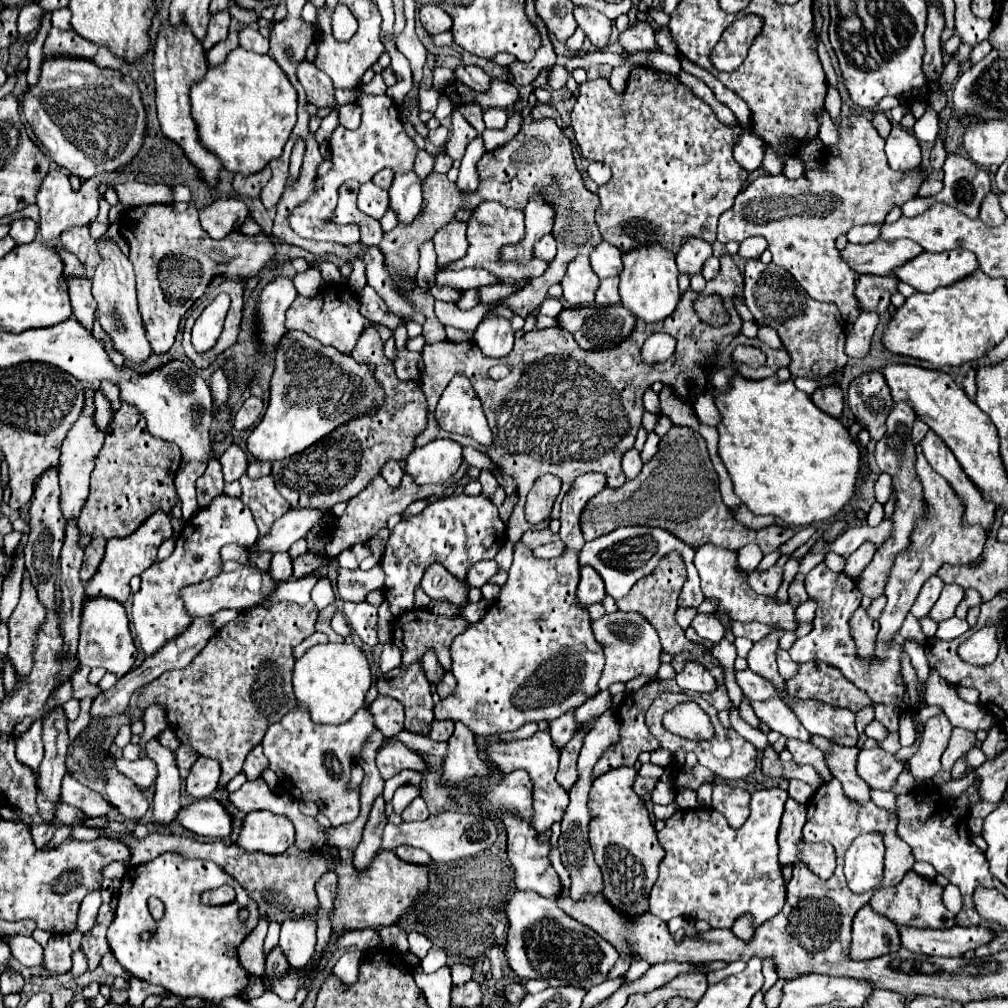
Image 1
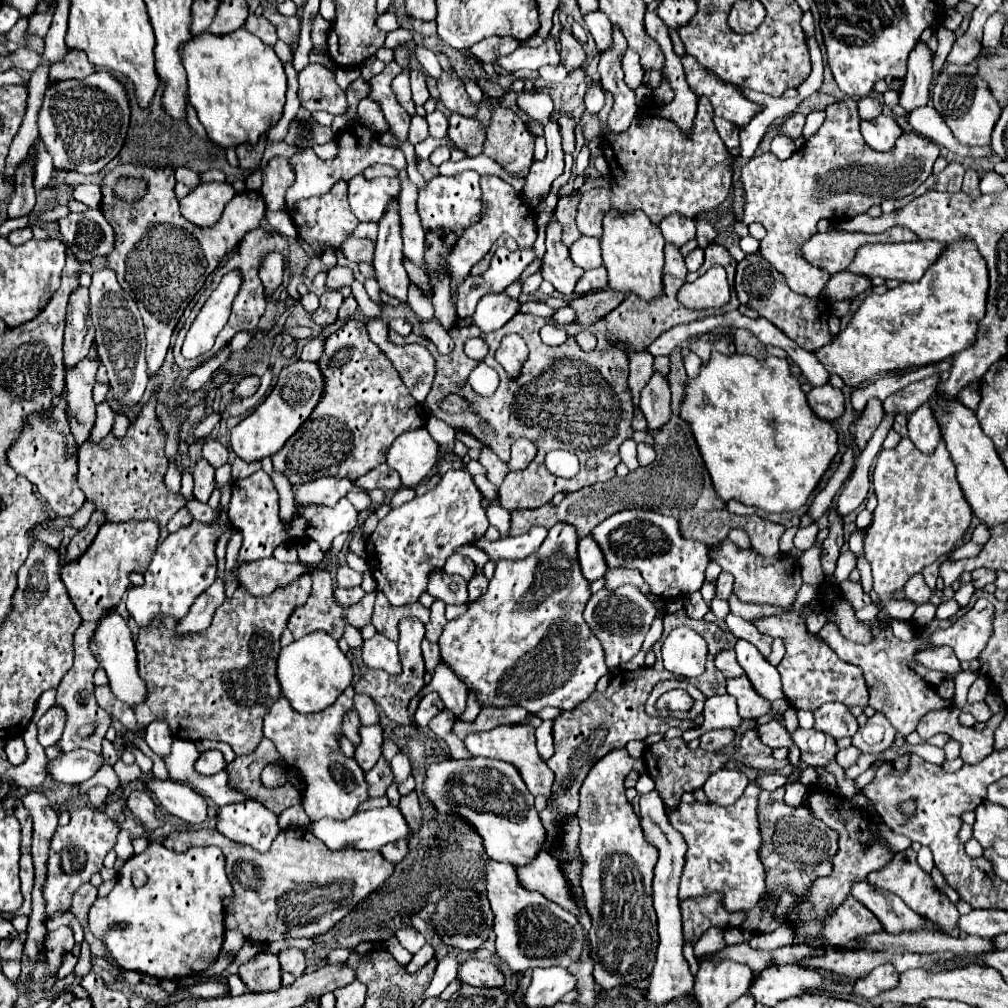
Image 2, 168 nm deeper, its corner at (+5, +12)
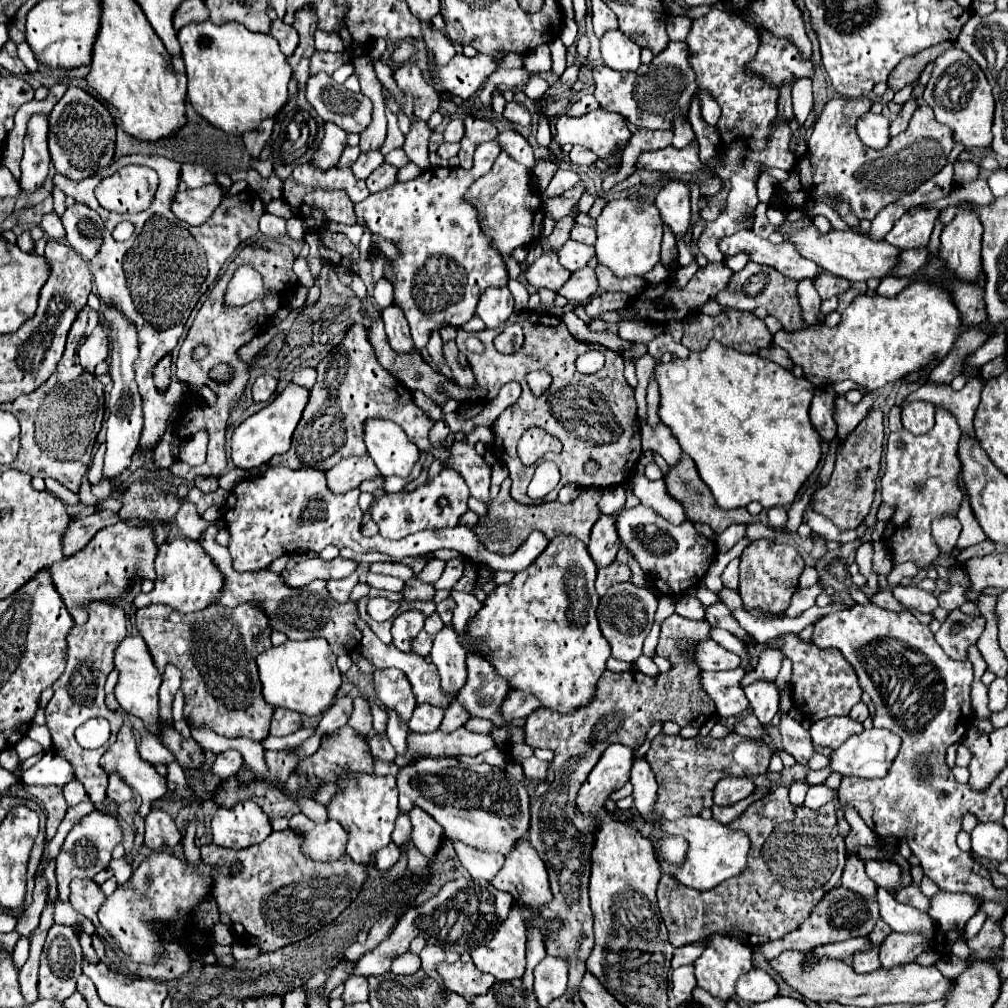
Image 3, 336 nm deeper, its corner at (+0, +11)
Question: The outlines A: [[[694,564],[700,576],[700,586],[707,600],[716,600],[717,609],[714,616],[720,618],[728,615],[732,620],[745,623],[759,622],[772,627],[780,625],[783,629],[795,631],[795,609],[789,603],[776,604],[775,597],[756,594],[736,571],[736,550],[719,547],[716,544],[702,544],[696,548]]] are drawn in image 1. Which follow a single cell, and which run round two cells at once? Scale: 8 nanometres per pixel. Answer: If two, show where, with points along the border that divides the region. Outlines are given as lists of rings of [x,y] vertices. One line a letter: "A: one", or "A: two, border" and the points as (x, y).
A: one

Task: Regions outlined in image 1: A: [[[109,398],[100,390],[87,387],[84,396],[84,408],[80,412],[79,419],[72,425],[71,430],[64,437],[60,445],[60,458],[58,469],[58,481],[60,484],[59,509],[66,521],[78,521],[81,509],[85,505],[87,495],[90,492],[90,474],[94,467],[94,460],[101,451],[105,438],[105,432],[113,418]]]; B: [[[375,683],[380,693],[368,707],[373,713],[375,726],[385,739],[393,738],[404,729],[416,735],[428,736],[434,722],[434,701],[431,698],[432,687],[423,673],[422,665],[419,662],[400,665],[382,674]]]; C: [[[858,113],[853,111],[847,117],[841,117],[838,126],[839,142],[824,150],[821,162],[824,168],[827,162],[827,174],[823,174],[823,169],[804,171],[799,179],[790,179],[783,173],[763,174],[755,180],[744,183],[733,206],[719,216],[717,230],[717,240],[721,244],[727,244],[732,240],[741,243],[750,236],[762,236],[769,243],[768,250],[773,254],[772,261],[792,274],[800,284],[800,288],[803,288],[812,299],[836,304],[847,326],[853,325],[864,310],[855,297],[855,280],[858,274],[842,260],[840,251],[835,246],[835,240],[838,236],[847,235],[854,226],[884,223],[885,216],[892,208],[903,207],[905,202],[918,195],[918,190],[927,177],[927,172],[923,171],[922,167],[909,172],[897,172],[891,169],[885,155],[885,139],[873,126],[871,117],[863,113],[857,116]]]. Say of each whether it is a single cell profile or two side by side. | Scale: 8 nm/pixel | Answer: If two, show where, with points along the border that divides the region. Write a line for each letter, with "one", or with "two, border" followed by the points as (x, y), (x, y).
A: two, border (93, 388), (93, 424), (100, 431), (104, 432)
B: two, border (380, 693), (395, 698), (402, 705), (404, 728)
C: one

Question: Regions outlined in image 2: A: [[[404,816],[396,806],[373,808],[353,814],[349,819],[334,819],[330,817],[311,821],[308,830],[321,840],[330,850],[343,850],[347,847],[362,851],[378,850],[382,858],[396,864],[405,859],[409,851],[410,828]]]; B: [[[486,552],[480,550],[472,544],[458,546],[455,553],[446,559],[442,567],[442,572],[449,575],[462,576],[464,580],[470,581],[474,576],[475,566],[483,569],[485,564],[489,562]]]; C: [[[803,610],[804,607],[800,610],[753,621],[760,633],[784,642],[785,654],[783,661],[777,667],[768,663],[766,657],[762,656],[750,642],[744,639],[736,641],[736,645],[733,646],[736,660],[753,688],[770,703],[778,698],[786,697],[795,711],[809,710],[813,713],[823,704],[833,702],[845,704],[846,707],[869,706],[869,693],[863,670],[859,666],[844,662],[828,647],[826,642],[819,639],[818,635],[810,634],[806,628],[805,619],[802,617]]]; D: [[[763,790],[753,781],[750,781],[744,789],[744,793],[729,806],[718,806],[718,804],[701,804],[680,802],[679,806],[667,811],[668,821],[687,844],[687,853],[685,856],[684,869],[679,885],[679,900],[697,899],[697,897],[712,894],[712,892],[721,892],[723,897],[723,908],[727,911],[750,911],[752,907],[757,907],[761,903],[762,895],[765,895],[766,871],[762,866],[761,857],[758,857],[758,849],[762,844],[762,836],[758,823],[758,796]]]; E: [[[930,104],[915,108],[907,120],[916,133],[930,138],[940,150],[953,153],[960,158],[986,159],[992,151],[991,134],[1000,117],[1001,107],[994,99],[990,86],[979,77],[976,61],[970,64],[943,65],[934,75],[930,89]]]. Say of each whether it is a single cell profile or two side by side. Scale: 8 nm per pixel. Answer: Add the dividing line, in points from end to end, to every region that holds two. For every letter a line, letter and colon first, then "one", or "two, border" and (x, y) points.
A: two, border (408, 839), (395, 839), (386, 843), (380, 850)
B: two, border (455, 553), (459, 552), (475, 565)
C: two, border (777, 667), (781, 689), (785, 696)
D: one
E: two, border (930, 103), (959, 142), (966, 146), (989, 145)

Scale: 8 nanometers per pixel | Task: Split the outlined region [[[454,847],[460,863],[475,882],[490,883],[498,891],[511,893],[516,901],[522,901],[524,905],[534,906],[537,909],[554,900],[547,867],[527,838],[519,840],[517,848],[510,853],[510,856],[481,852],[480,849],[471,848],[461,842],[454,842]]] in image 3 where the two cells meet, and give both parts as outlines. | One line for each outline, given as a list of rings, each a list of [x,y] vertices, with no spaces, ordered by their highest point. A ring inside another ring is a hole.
[[[527,838],[519,840],[519,844],[514,849],[514,852],[511,852],[510,856],[505,856],[503,868],[494,877],[494,880],[490,881],[490,884],[498,891],[511,893],[516,901],[522,901],[524,905],[529,907],[534,906],[540,909],[554,900],[547,867]]]
[[[454,842],[457,857],[475,882],[490,883],[503,868],[505,856],[499,853],[481,852],[461,842]]]

